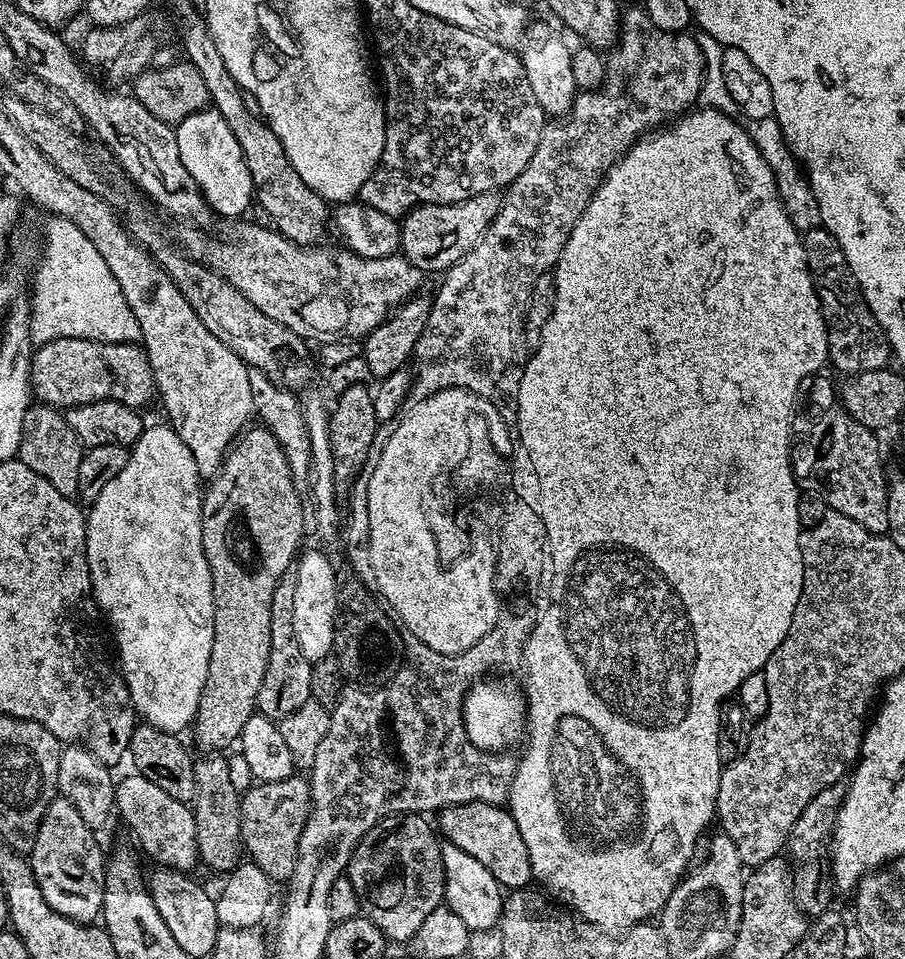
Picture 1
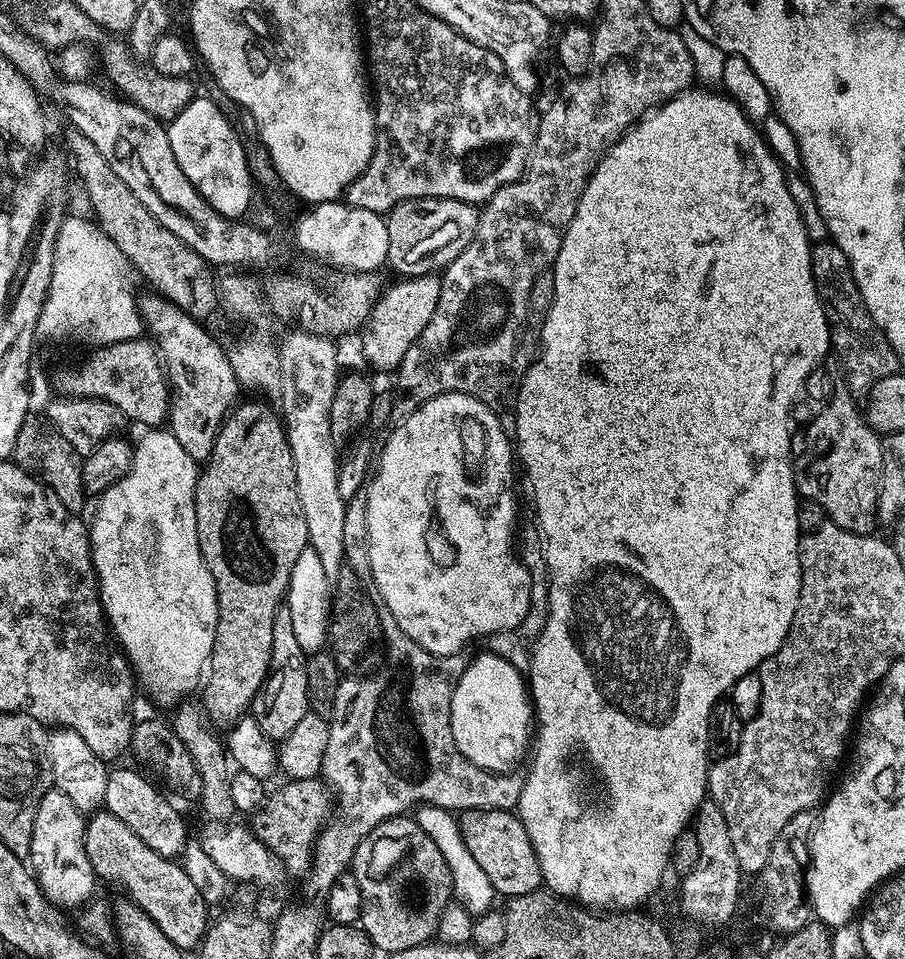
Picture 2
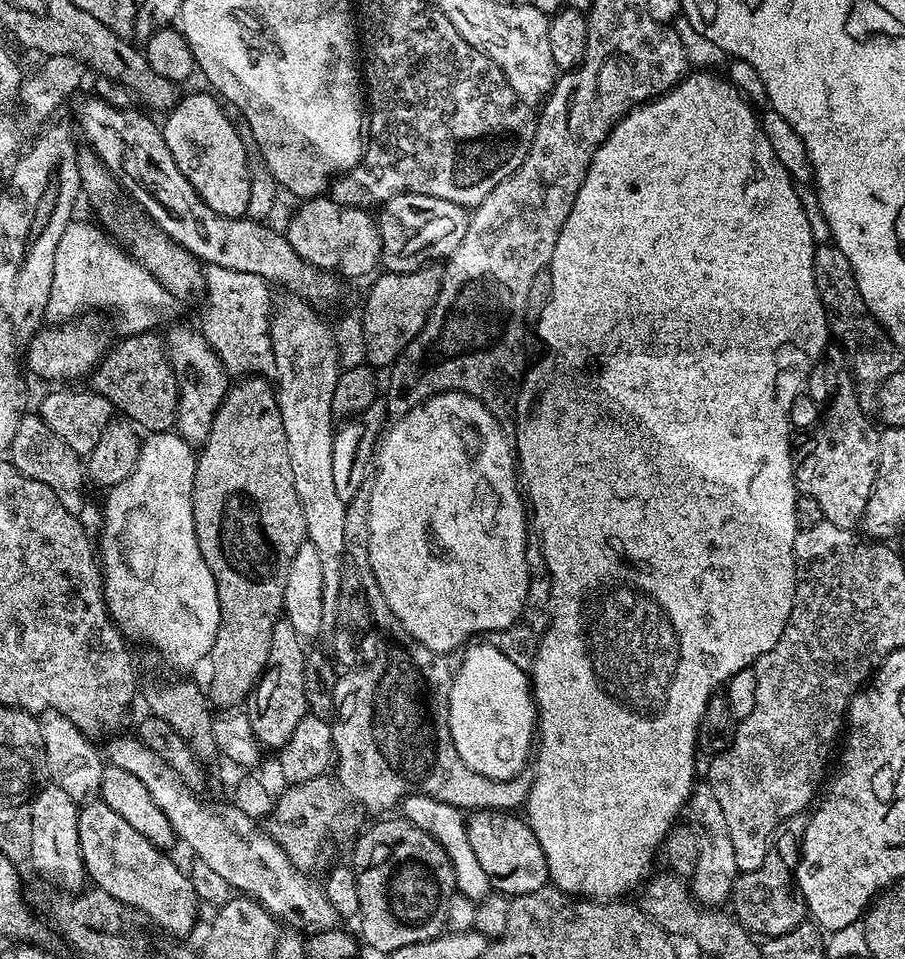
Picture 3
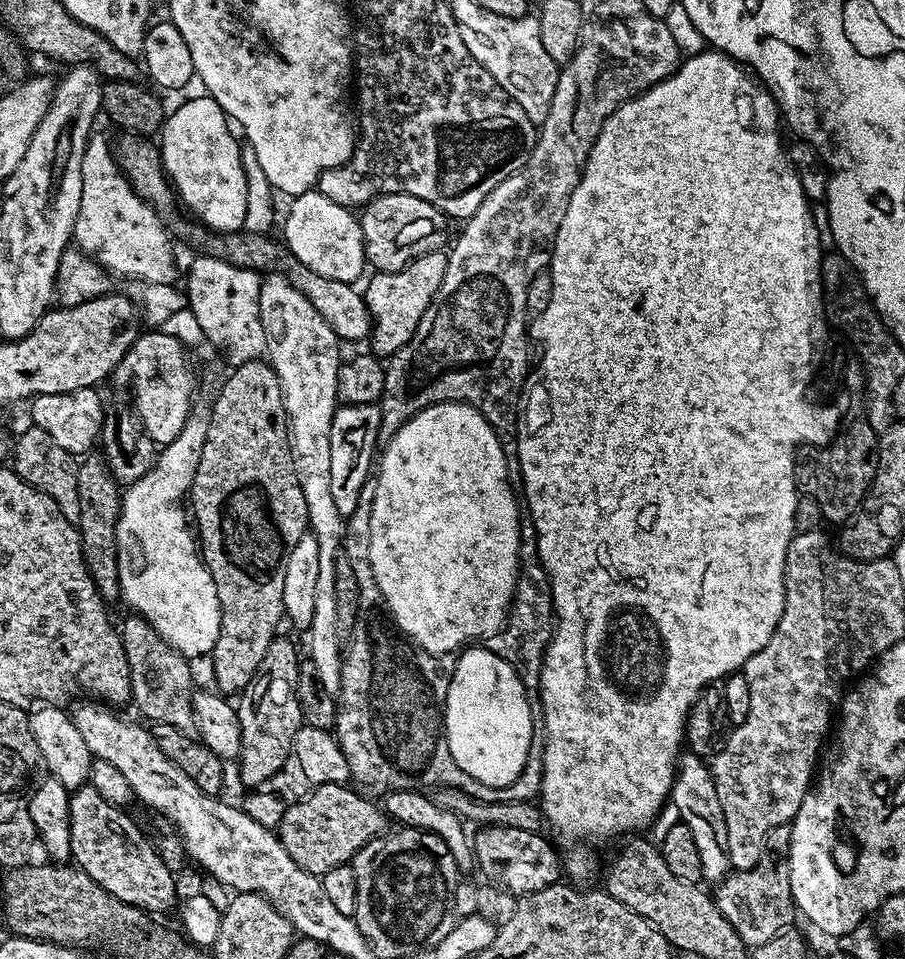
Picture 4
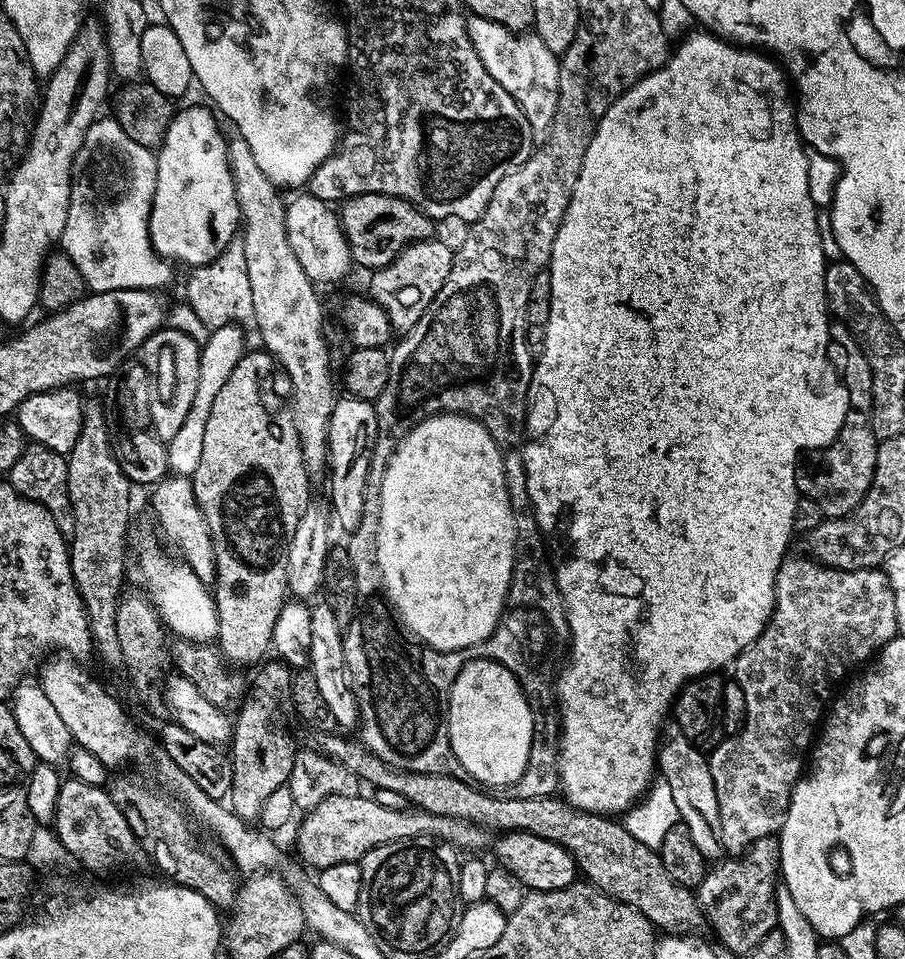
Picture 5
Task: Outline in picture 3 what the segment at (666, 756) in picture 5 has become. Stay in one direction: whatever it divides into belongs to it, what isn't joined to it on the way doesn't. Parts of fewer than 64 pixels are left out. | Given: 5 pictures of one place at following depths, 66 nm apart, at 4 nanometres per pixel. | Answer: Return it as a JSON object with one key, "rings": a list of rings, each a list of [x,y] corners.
{"rings":[[[706,783],[695,785],[692,798],[686,805],[686,824],[697,834],[698,862],[690,877],[692,899],[701,906],[724,906],[732,899],[732,887],[738,875],[734,862],[734,845],[730,842],[730,830],[726,830],[726,817],[714,790]]]}

